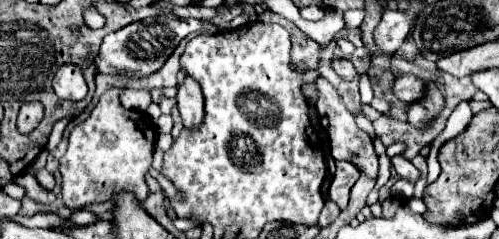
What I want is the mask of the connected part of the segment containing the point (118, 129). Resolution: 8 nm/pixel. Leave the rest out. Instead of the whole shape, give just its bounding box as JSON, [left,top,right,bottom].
[59,89,155,213]

